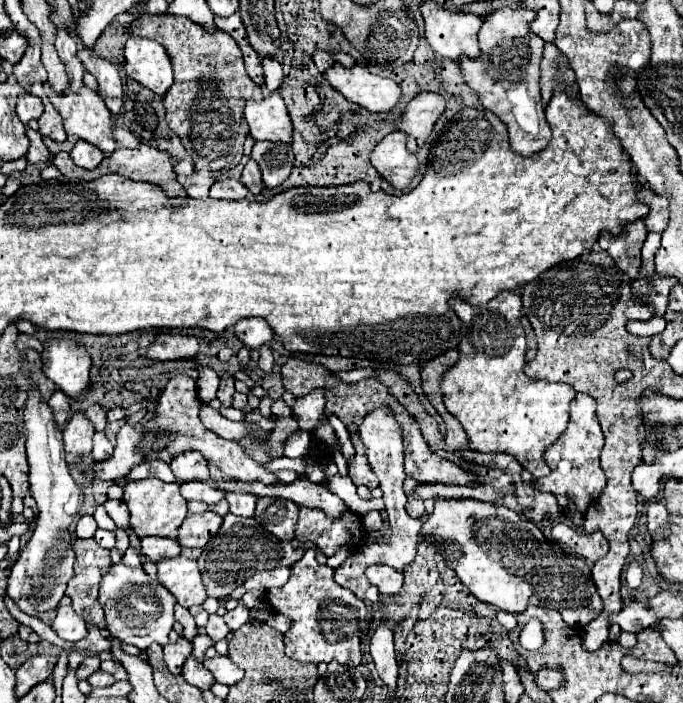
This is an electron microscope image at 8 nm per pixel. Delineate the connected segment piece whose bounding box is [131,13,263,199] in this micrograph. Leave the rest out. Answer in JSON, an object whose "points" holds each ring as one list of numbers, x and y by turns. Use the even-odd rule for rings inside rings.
{"points":[[163,13,141,15,131,23,131,33,161,43,171,57,175,83,163,97,167,109,167,125,181,139,189,139,187,155,191,155,195,166,195,173,191,177,177,175,177,181,187,191,187,195,195,199,207,199,215,177,221,171,235,167,243,157,243,141,249,135,243,107,247,99,263,99,261,87,247,75,241,49,225,31,209,33,187,17],[217,157,223,157,221,171]]}

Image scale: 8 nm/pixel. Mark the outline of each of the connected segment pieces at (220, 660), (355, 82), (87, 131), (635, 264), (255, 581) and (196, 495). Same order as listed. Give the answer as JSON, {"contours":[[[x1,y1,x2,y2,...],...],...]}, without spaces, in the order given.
{"contours":[[[215,655,213,659,205,659,203,665,205,665,205,669,209,669,213,673,213,677,219,683,233,685,233,683,239,683,243,679,243,671,225,655]],[[335,63,325,71,325,79,343,93,347,101,357,103,371,113,387,113,401,99,401,87,395,81,373,75,363,65,345,69,341,63]],[[47,81,43,83,43,87,45,87,45,91,47,91,47,97,49,97,51,103,55,105,55,109,63,115,67,135,73,135,73,137,77,137,77,139,89,141,89,143,93,143,95,147,99,147,101,151,105,151,105,153,111,153,111,151,117,149,117,147,115,147,115,141,113,141,113,135,111,135,111,129,113,129,115,121,111,119,111,111,105,107,103,99,101,99,95,91,91,91,87,85,83,85,81,91,71,91,71,85,69,85,67,91,65,91,63,95,59,95,57,91,51,91,51,85,49,85]],[[643,219,635,221,635,223,629,223,625,227,625,233,615,237,615,235,609,235,609,233,601,233,599,237,599,245,601,249,605,249,615,265,625,271,631,279,637,279,639,277,639,271,641,271,641,247,643,247,643,241,647,237,647,227,643,223]],[[275,567,271,571,257,572,253,577,245,581,245,589,273,589,273,587,283,587,289,579,291,567]],[[189,481,189,483,181,483,181,495,187,501,195,499,211,507,225,497,225,491,219,491,219,487,215,487,213,481]]]}

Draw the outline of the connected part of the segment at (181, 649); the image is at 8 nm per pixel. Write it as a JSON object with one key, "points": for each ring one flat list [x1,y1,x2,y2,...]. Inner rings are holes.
{"points":[[179,637,177,643,169,643,163,647,163,653,165,653,165,663,167,663,167,669,173,673,173,675,179,675,181,673,181,667,185,663,185,659,191,655,191,643,185,639,185,637]]}

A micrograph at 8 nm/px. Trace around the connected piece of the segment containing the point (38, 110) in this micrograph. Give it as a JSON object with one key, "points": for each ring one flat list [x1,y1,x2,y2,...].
{"points":[[23,93,17,97,17,105,15,105,17,117,21,119,21,123,29,123,31,119,39,119,43,113,43,103,39,97,33,97,29,93]]}

